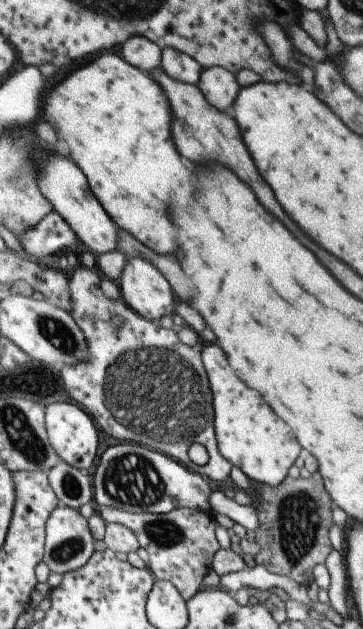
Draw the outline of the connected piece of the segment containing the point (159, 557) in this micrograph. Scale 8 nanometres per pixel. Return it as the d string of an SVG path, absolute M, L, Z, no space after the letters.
M94 507L95 513L106 523L126 526L136 536L139 547L150 555L148 570L156 580L172 582L184 601L188 601L199 592L202 580L211 572L214 556L220 549L215 536L216 528L220 524L215 520L212 510L177 507L168 513L130 513Z

